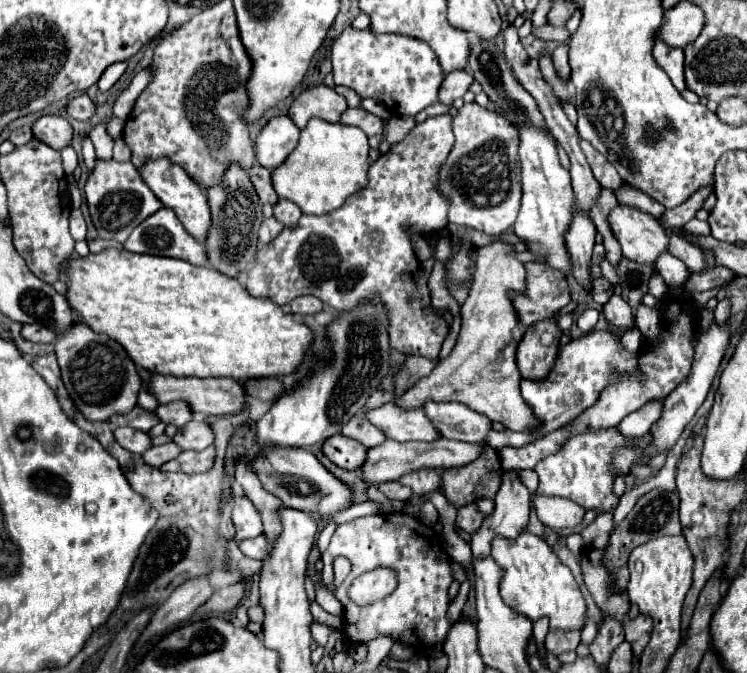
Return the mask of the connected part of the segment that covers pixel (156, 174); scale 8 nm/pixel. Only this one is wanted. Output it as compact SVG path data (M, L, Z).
M161 156L159 160L145 160L139 174L141 174L143 182L153 190L153 194L163 202L163 206L171 208L177 214L177 218L181 220L181 224L185 226L185 230L193 238L205 238L207 236L207 230L211 224L207 196L197 186L197 182L179 164L171 164L171 160L167 160L167 156Z

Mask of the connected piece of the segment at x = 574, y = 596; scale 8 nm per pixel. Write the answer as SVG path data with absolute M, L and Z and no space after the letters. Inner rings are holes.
M527 530L521 532L515 540L495 536L491 546L491 556L503 570L499 584L501 598L515 612L521 612L531 620L549 616L551 628L573 630L585 626L585 600L575 584L575 578L543 538Z

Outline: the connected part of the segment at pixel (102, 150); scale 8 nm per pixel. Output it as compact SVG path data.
M101 122L97 126L93 126L93 130L89 132L89 138L93 140L93 146L95 146L95 152L97 156L101 158L111 158L113 156L113 138L107 134L107 126Z

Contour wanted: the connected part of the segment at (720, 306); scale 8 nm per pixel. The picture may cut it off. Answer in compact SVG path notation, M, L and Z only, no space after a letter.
M726 297L722 302L719 302L714 310L715 322L722 324L728 320L730 316L730 302Z

